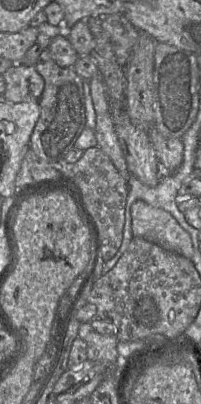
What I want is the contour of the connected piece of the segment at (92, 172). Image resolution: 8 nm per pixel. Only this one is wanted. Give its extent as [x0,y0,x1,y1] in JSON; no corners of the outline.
[69,146,128,262]

